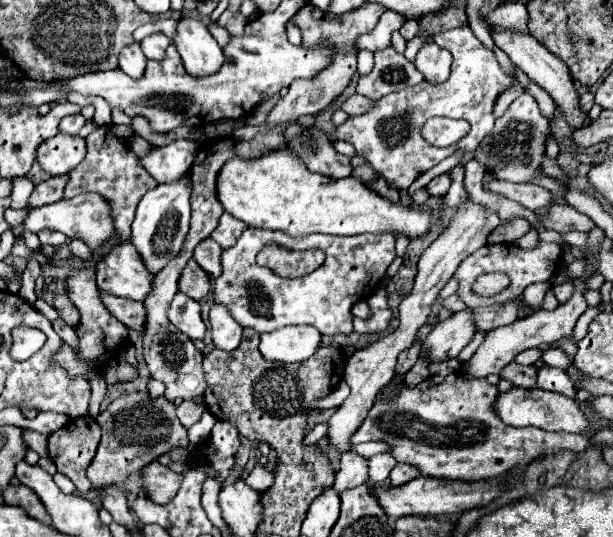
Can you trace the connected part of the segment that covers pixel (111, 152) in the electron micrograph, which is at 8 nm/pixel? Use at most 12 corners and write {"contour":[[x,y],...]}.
{"contour":[[98,125],[68,173],[64,199],[98,193],[122,241],[158,183],[140,157]]}

